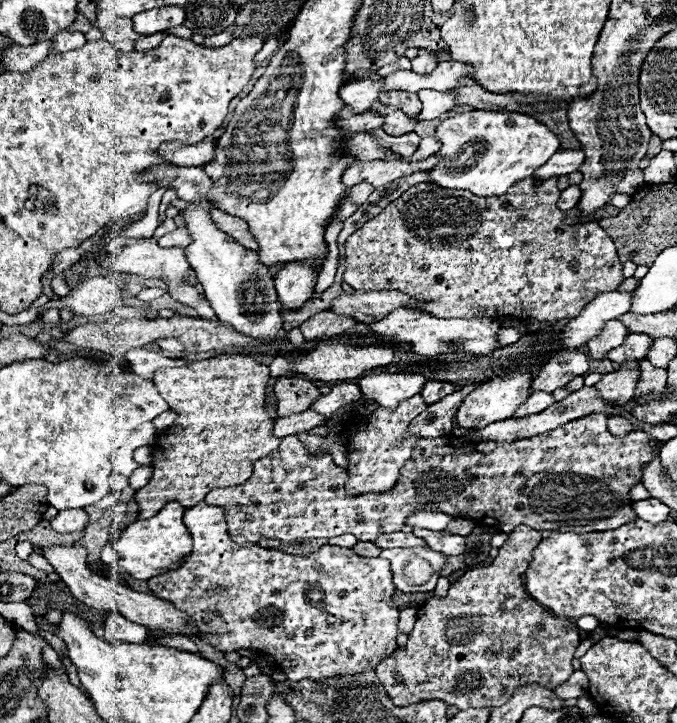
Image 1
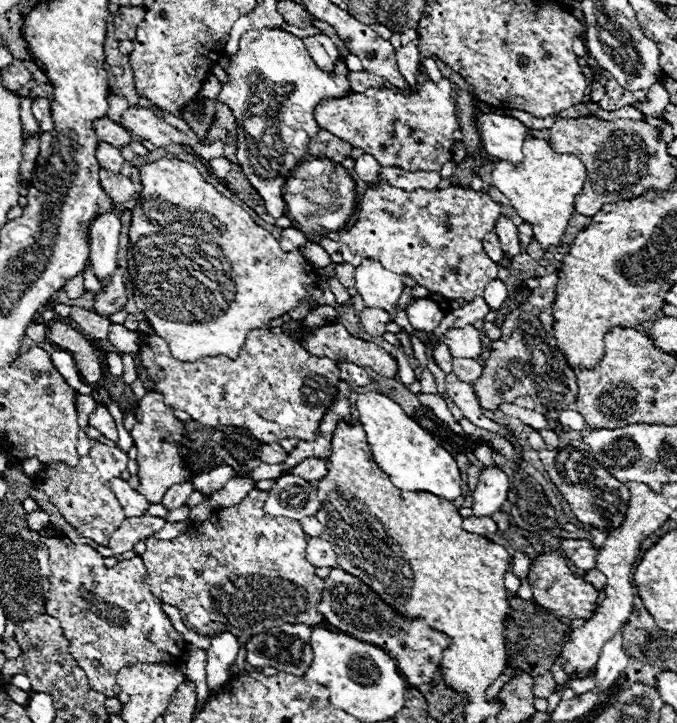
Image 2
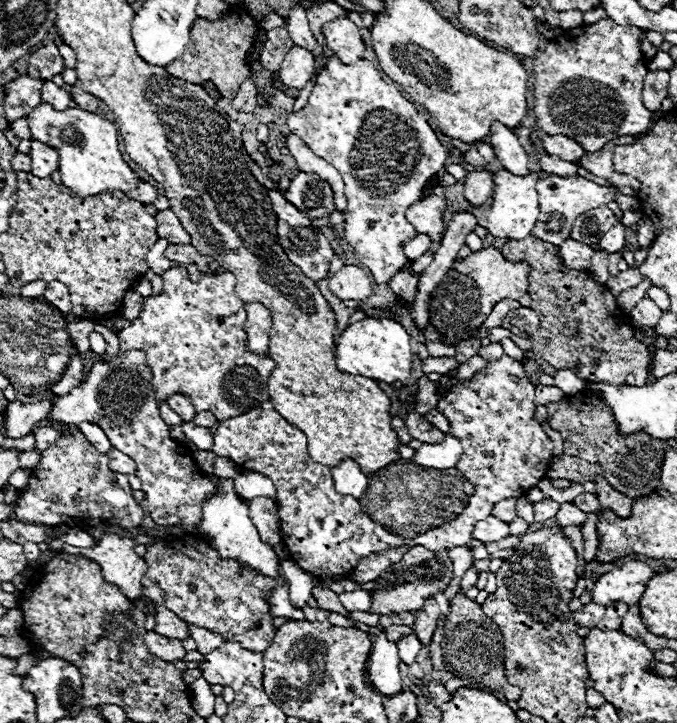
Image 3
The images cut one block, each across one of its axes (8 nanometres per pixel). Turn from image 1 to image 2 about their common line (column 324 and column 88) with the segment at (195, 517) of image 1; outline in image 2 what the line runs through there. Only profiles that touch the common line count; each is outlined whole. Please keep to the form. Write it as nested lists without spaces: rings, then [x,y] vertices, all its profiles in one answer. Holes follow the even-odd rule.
[[[56,534],[52,538],[40,538],[38,542],[48,548],[48,562],[52,572],[50,592],[46,598],[46,614],[54,616],[60,622],[62,632],[70,642],[72,658],[86,672],[90,686],[96,692],[102,692],[106,698],[116,698],[116,672],[124,668],[124,664],[136,664],[142,660],[164,660],[166,664],[178,664],[182,660],[186,654],[186,642],[182,634],[174,630],[160,602],[142,580],[146,576],[146,566],[140,556],[122,560],[114,568],[106,568],[102,564],[102,556],[94,548],[86,544],[74,544],[66,536]]]

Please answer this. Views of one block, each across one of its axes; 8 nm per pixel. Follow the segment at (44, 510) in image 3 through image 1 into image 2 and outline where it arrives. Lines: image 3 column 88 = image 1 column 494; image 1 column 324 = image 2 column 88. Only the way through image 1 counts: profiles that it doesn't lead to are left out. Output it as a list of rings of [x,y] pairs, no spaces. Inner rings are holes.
[[[96,442],[90,448],[88,456],[82,456],[78,466],[70,468],[64,462],[54,462],[50,466],[42,466],[34,476],[34,484],[38,490],[46,492],[50,502],[60,510],[66,522],[76,528],[84,538],[94,540],[96,544],[108,546],[112,532],[122,524],[124,510],[118,504],[116,496],[110,490],[108,480],[112,476],[120,476],[128,464],[128,456],[120,448],[110,448],[102,442]]]

